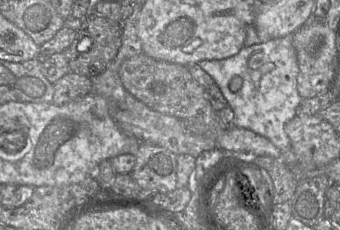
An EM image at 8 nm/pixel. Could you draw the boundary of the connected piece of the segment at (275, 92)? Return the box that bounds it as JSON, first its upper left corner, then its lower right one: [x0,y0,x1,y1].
[198,33,303,151]

